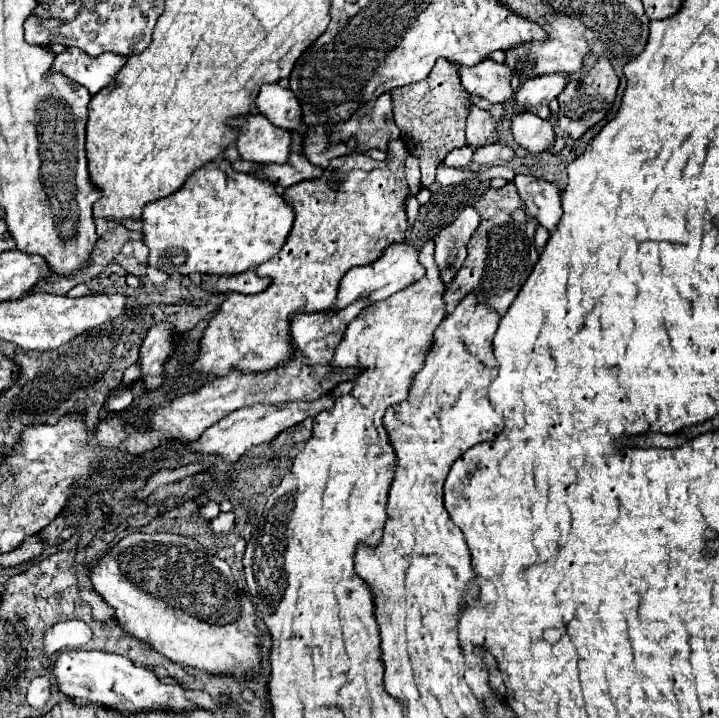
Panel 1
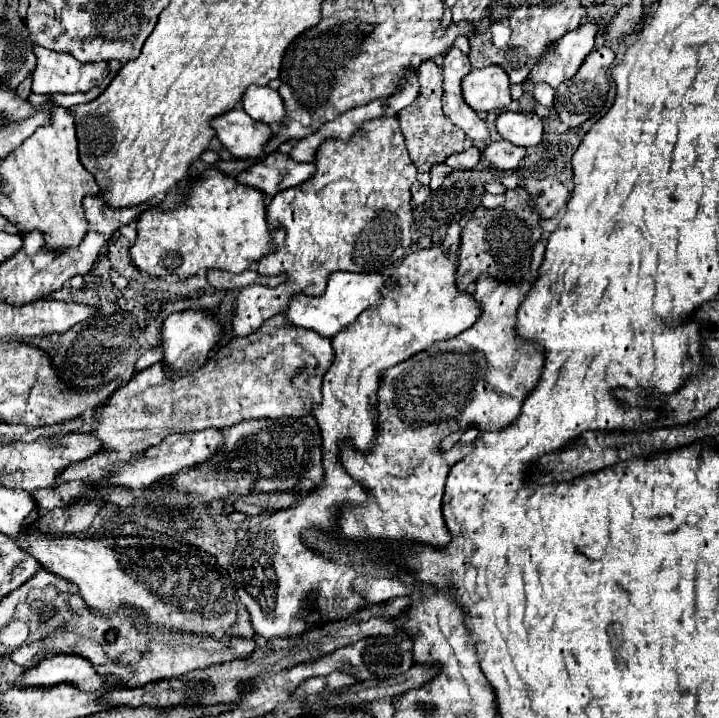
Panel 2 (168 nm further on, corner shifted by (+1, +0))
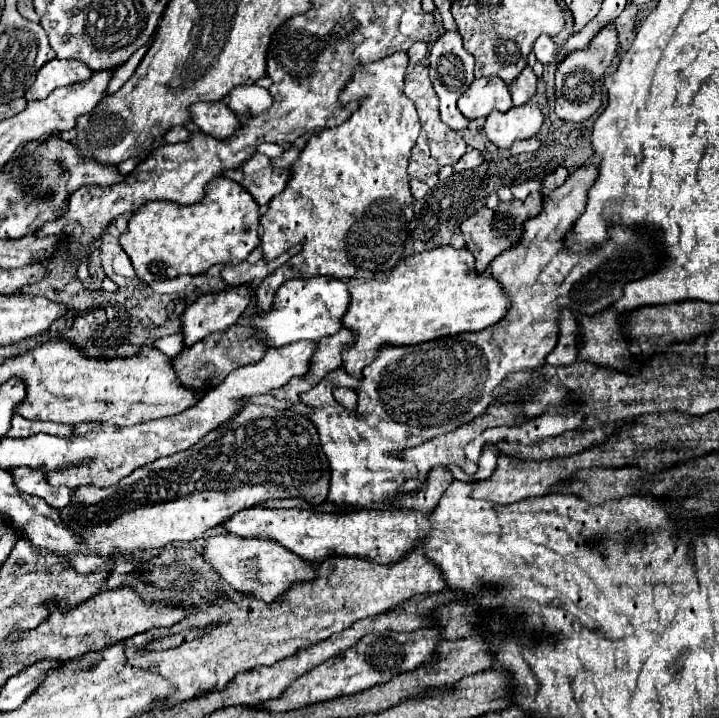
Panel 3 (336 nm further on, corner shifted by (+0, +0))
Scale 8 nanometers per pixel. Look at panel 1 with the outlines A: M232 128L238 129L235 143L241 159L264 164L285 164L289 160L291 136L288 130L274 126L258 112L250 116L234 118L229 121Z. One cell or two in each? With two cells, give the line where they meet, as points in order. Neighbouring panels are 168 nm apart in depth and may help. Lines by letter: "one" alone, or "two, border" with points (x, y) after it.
A: one

